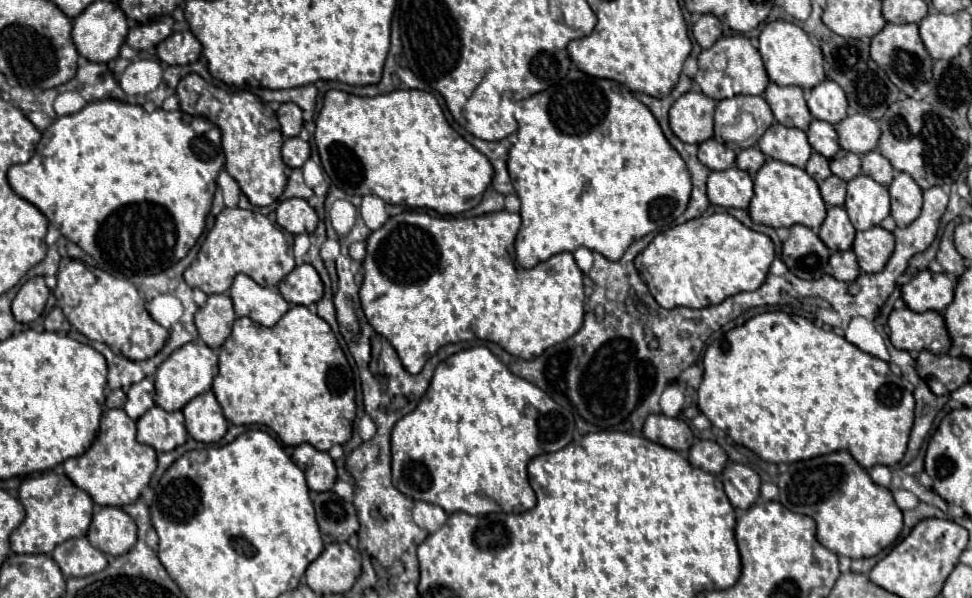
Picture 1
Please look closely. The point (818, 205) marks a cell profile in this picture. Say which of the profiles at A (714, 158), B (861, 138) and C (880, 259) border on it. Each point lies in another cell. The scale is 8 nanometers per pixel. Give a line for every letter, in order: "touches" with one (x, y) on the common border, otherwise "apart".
A: apart
B: apart
C: apart

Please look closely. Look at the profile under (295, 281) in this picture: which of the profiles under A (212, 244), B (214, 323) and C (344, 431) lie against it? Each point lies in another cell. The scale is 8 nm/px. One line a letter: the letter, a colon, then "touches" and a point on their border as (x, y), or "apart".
A: touches (286, 275)
B: apart
C: touches (299, 304)

